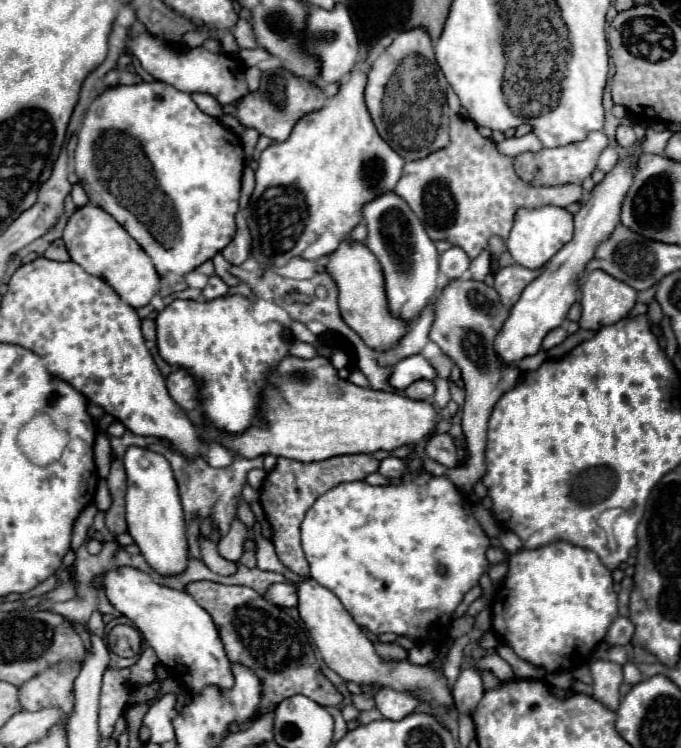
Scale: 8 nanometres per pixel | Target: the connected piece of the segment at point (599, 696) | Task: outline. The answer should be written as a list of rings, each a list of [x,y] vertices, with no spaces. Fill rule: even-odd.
[[[596,660],[590,664],[590,672],[594,678],[592,696],[598,702],[602,702],[606,708],[616,712],[618,704],[620,704],[618,688],[622,684],[622,666],[614,664],[610,660]]]

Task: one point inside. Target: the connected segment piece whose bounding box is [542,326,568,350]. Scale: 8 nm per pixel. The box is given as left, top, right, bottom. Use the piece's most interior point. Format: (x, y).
(554, 337)

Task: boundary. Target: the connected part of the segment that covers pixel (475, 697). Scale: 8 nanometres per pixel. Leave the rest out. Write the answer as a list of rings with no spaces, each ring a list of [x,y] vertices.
[[[464,668],[452,690],[458,712],[472,714],[472,710],[482,700],[482,694],[484,694],[484,686],[482,686],[480,672],[476,668]]]

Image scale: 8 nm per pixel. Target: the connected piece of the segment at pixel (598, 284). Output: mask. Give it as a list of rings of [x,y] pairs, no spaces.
[[[594,270],[582,280],[582,316],[578,320],[584,330],[598,330],[612,326],[628,316],[636,304],[636,290],[630,290],[624,282],[610,278],[602,270]]]

